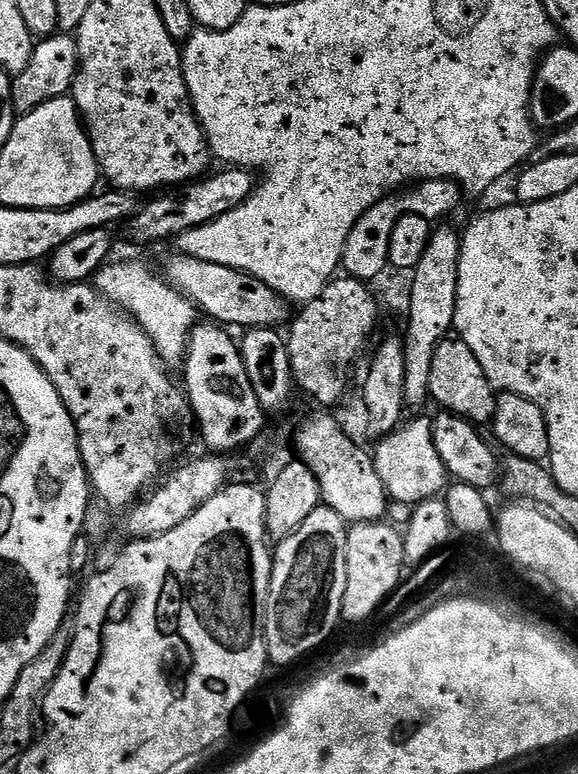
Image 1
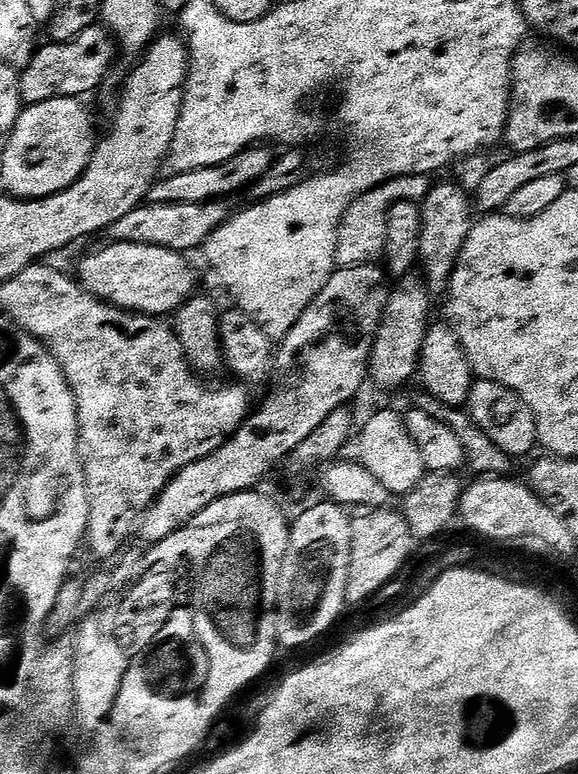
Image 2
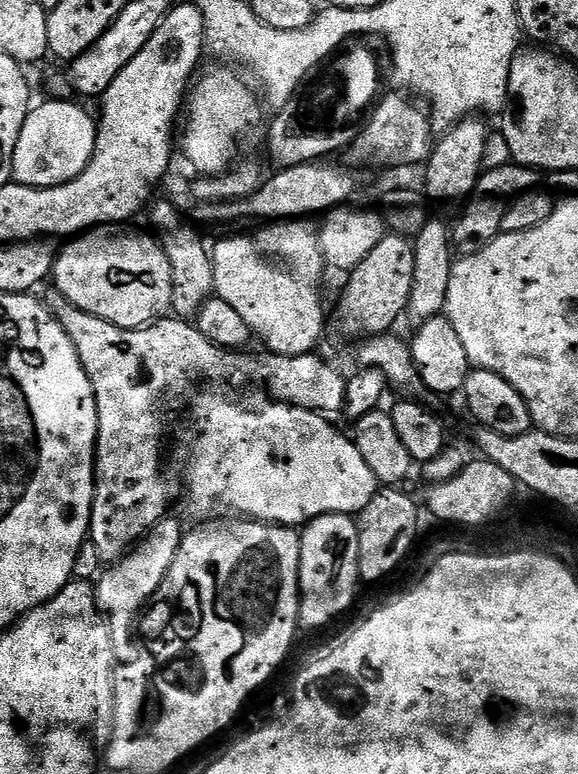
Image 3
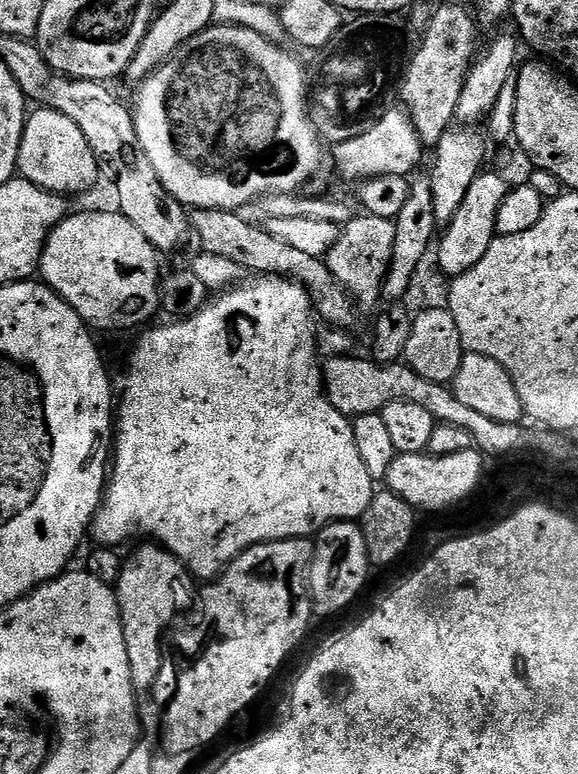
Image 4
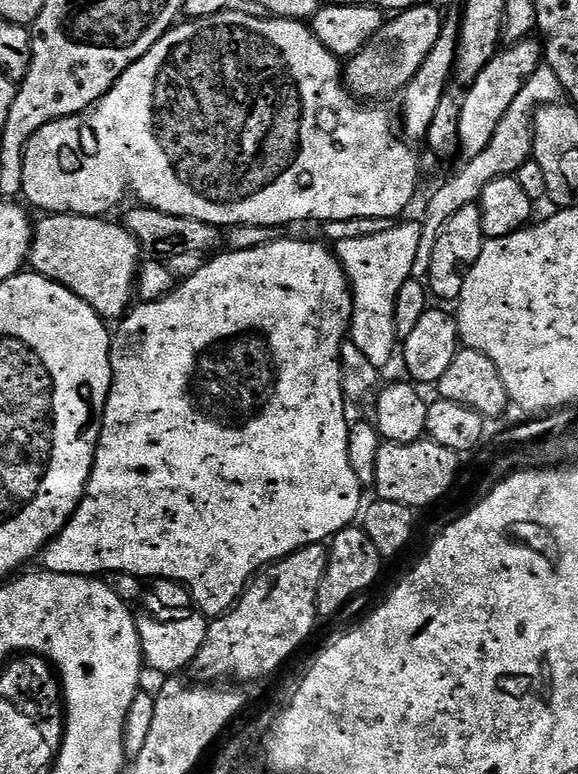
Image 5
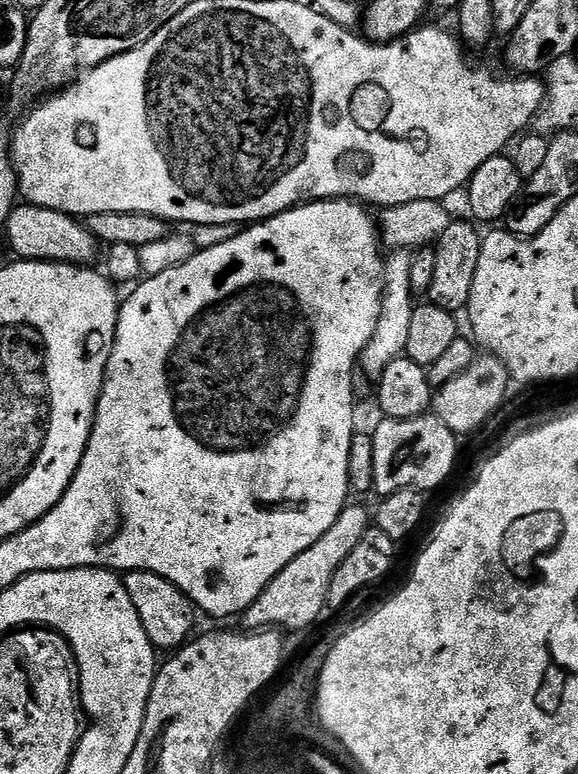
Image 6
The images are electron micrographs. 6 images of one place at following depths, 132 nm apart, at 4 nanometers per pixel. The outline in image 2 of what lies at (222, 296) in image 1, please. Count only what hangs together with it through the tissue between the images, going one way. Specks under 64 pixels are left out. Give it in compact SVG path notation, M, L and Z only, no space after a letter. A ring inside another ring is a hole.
M108 242L101 252L92 252L80 264L78 279L93 296L115 304L117 308L126 308L129 312L139 312L146 316L167 317L175 314L197 291L196 272L188 265L189 257L182 252L169 248L159 248L149 244L122 244Z

